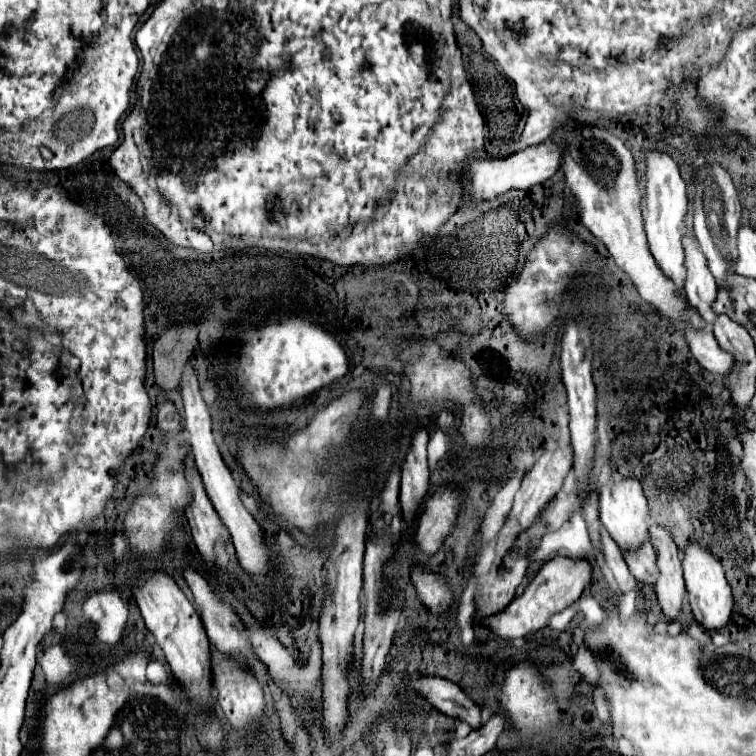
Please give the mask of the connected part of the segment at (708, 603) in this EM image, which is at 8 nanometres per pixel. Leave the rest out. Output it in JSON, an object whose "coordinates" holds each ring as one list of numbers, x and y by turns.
{"coordinates":[[693,541,683,549,683,571,685,571,685,587,689,595,689,605,693,609,695,619,705,629,723,627,731,617,733,597,731,597,731,587,725,579,723,565,719,563,719,559,705,545,699,545,697,541]]}

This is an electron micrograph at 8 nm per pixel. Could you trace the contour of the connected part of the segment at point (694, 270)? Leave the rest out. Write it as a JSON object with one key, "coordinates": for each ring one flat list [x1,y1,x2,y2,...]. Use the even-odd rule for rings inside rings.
{"coordinates":[[683,237,685,249,685,297,695,307,707,325,713,325,715,313,711,311,711,303,717,295,717,283,707,267,707,259,695,237]]}

